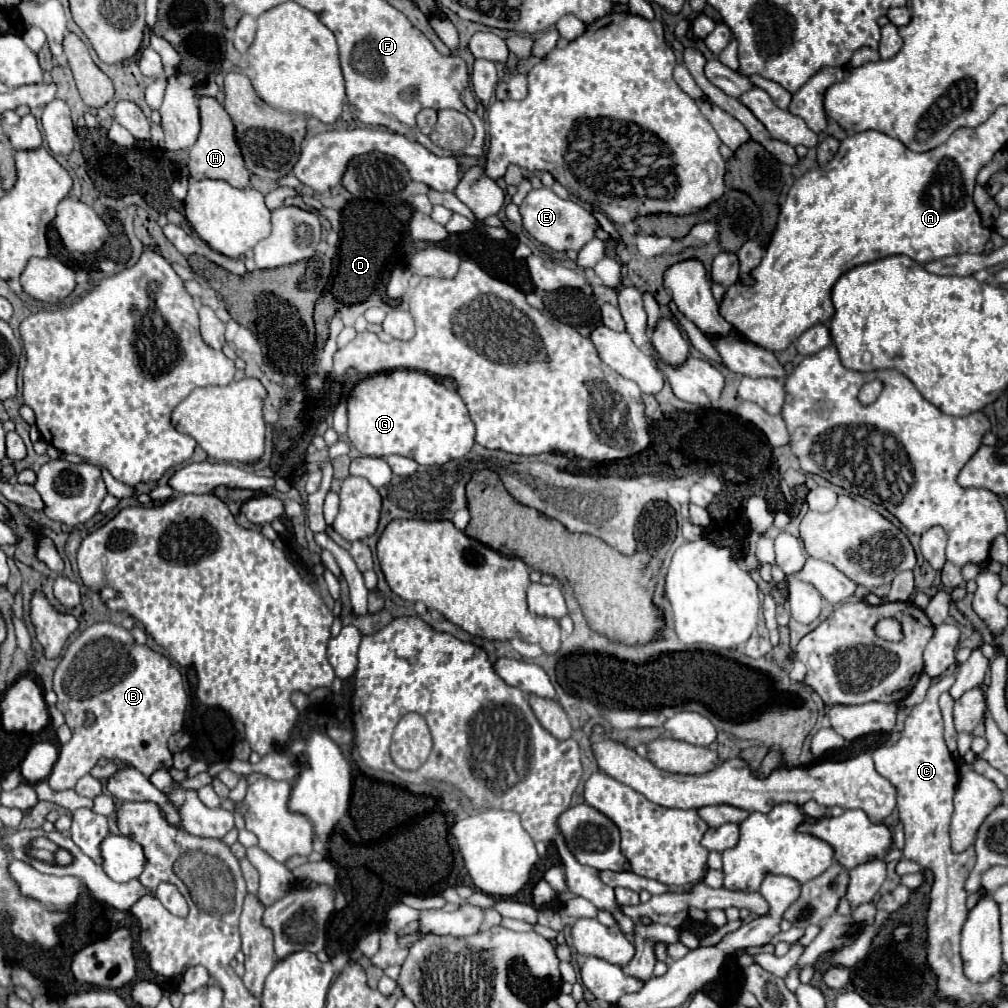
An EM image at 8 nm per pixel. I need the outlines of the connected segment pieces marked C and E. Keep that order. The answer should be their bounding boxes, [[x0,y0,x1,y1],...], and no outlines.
[[873,675,1001,1005],[519,187,597,253]]

